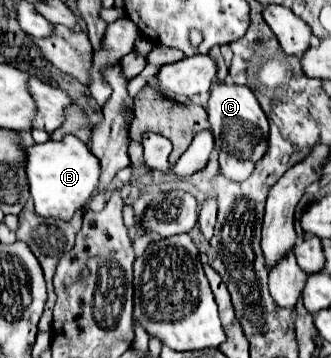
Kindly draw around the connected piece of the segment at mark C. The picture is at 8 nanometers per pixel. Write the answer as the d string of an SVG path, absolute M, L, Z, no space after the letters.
M214 83L208 103L208 117L218 147L220 173L232 181L244 181L252 175L258 159L268 151L268 117L262 111L254 91L250 87L228 87L226 83Z

